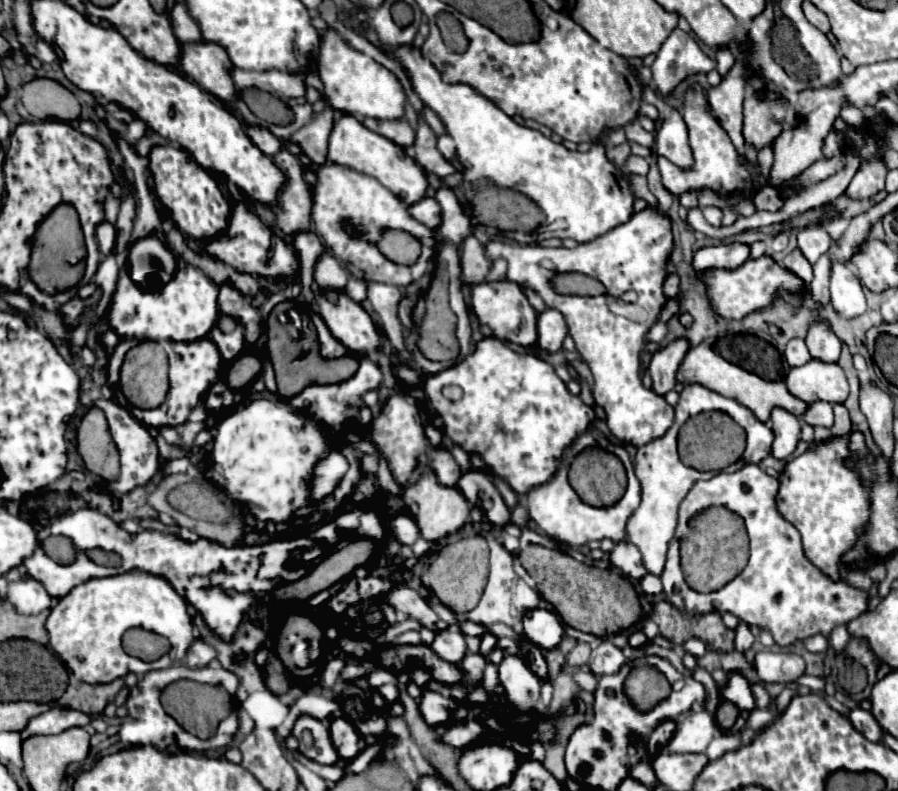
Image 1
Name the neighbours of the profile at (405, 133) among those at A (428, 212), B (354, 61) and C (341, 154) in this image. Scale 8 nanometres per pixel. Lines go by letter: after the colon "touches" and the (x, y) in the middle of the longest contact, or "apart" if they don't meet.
A: apart
B: touches (383, 119)
C: touches (382, 135)

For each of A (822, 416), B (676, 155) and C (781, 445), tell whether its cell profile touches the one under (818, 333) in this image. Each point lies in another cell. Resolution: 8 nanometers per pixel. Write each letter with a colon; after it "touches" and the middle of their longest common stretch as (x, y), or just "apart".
A: apart
B: apart
C: apart

